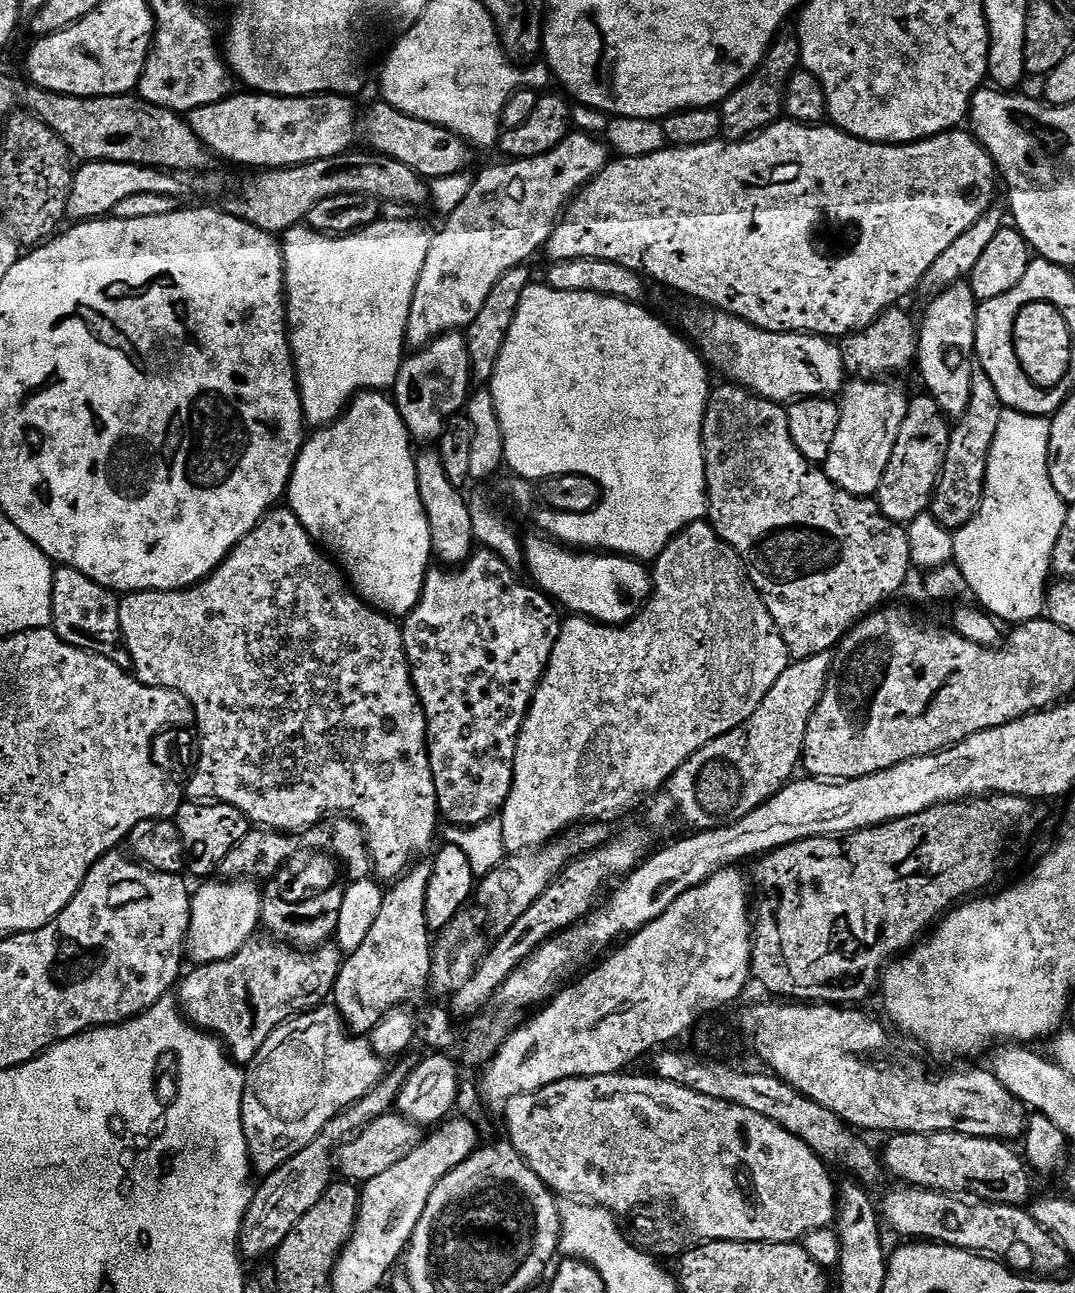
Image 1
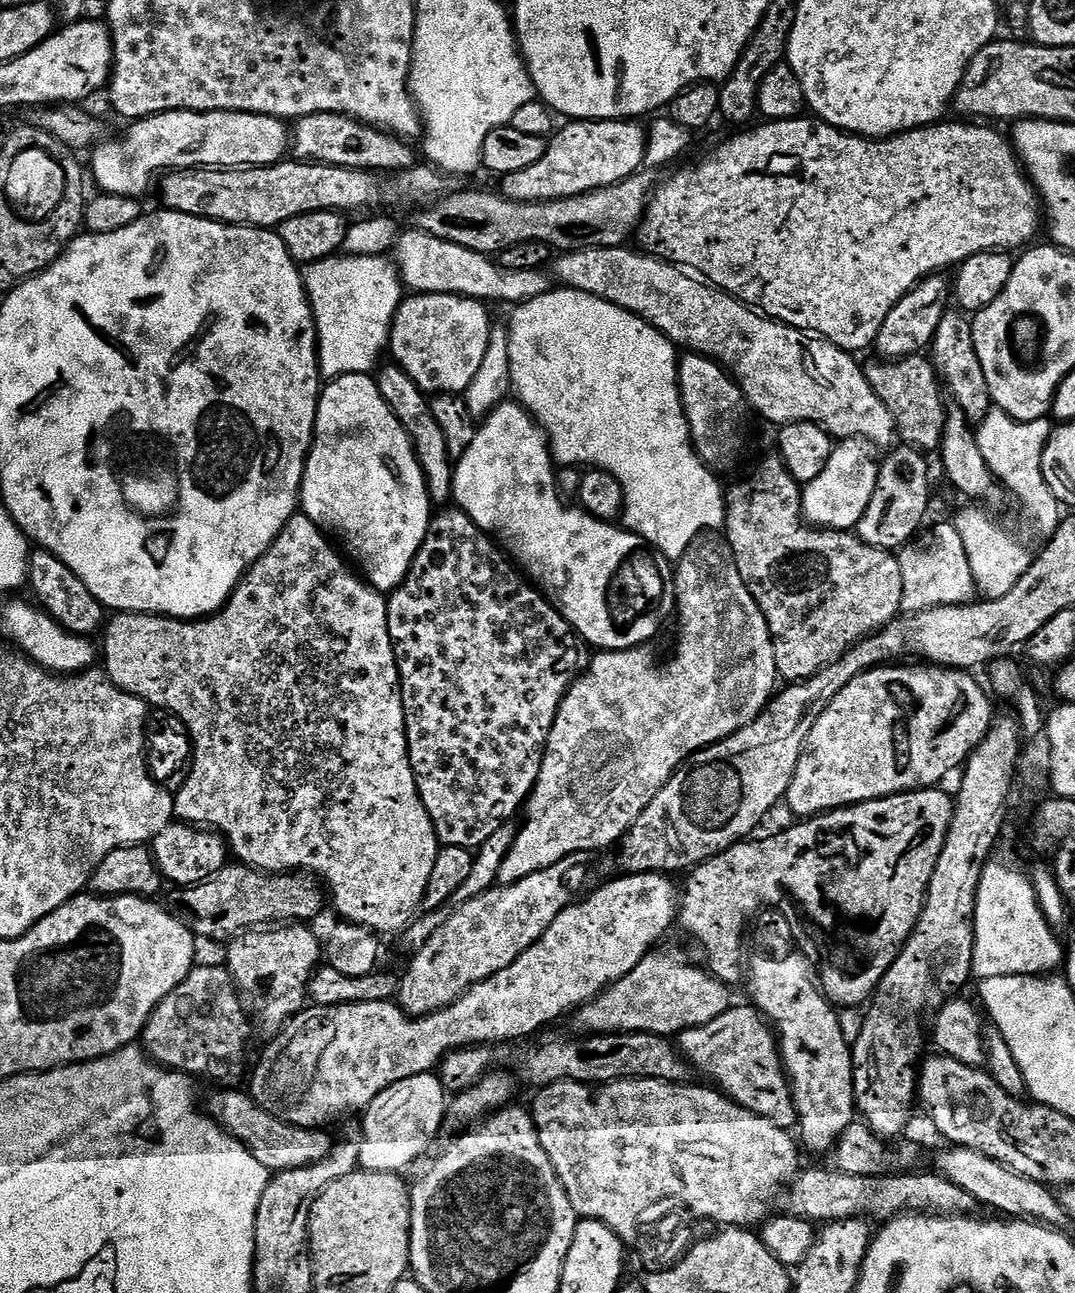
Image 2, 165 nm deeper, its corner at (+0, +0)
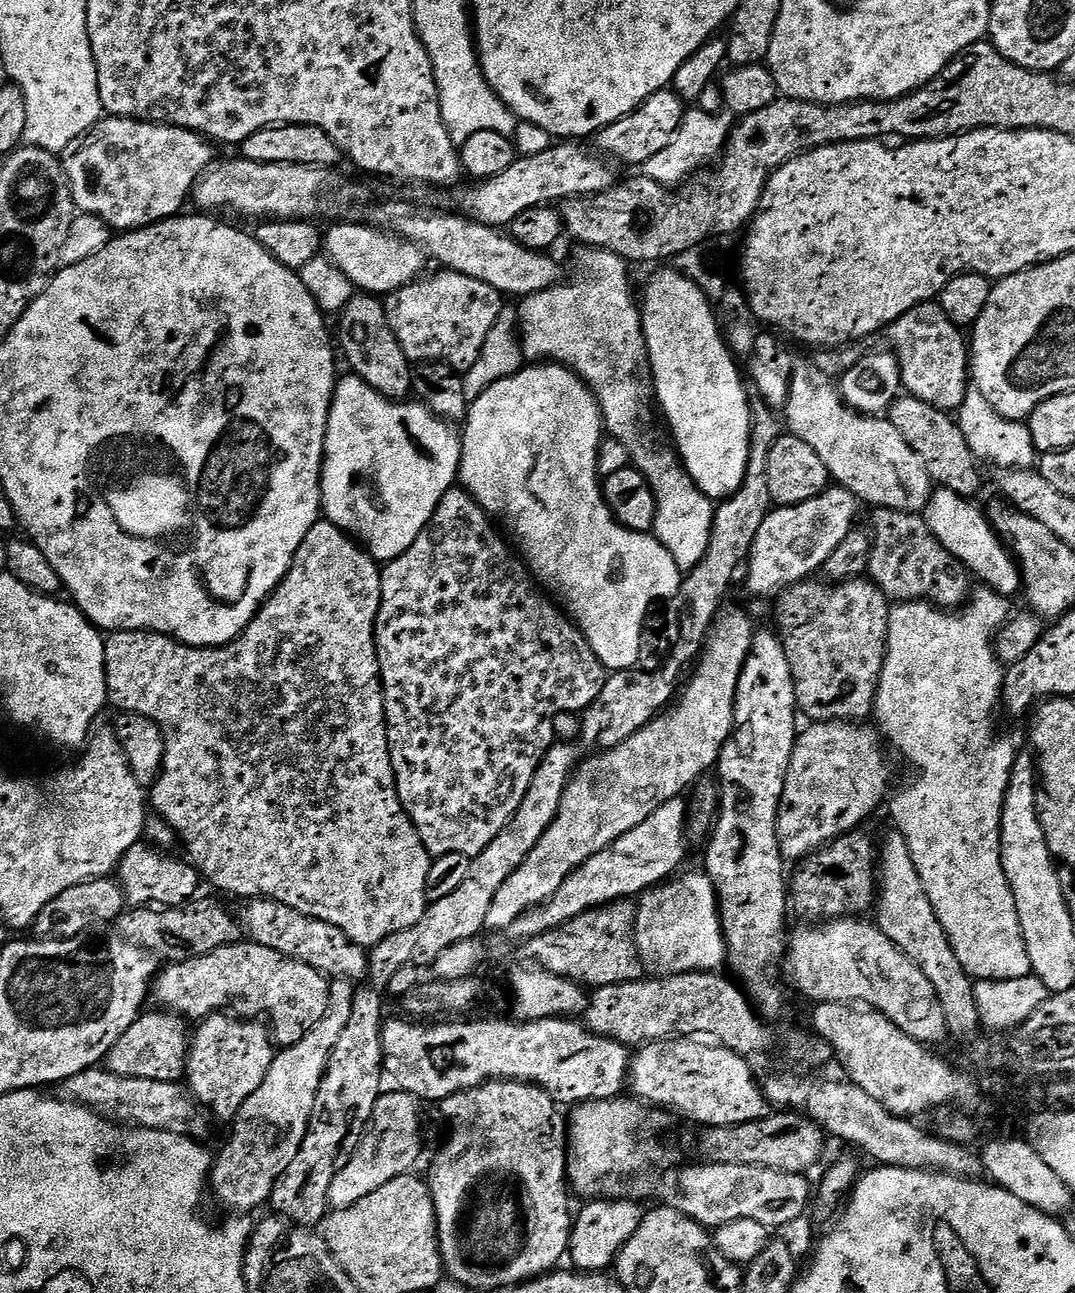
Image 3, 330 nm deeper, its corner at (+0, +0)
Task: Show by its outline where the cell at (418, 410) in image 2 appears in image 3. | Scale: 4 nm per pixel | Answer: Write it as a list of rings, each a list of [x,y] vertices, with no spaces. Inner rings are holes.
[[[353,294],[344,311],[339,313],[338,320],[340,320],[338,348],[342,353],[343,363],[345,360],[355,375],[363,378],[387,400],[407,401],[412,396],[414,364],[406,358],[396,332],[390,330],[383,299],[376,294]]]

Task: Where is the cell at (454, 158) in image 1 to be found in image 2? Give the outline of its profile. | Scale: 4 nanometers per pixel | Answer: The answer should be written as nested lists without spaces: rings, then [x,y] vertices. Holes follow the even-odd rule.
[[[323,112],[302,116],[295,121],[290,132],[290,152],[297,161],[306,164],[329,164],[339,168],[358,168],[371,170],[377,174],[395,174],[407,172],[409,168],[417,167],[418,160],[412,153],[413,145],[372,128],[361,120],[352,120],[337,112]]]

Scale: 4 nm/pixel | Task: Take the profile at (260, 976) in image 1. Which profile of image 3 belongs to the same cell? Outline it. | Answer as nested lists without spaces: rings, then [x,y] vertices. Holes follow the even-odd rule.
[[[155,1010],[156,1012],[145,1011],[137,1020],[132,1023],[130,1030],[118,1038],[115,1046],[108,1051],[106,1067],[108,1071],[125,1076],[126,1078],[150,1078],[151,1080],[176,1080],[185,1071],[188,1063],[188,1049],[190,1047],[190,1028],[185,1017],[173,1014],[167,1010]]]

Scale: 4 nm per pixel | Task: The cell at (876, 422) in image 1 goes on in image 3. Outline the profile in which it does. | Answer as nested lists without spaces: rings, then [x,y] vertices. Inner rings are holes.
[[[829,486],[822,494],[810,498],[810,502],[798,502],[785,508],[773,507],[766,522],[762,522],[762,530],[758,530],[758,538],[754,538],[752,554],[746,564],[749,594],[776,598],[793,584],[800,584],[806,579],[815,577],[823,569],[830,554],[838,550],[842,538],[846,538],[846,534],[852,532],[857,523],[856,506],[858,507],[858,499],[850,490],[841,486]]]

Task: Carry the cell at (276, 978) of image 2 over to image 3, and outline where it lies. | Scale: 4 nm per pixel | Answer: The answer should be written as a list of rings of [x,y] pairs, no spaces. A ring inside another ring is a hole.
[[[232,1014],[206,1016],[197,1028],[200,1029],[197,1032],[195,1029],[188,1049],[187,1087],[193,1096],[202,1101],[203,1107],[209,1113],[212,1111],[214,1115],[228,1120],[227,1122],[235,1121],[240,1114],[240,1107],[246,1102],[246,1098],[250,1098],[250,1094],[254,1094],[254,1090],[258,1090],[258,1086],[262,1086],[262,1082],[272,1065],[272,1059],[276,1057],[277,1049],[274,1047],[273,1033],[267,1023],[257,1022],[252,1018],[237,1018]]]

